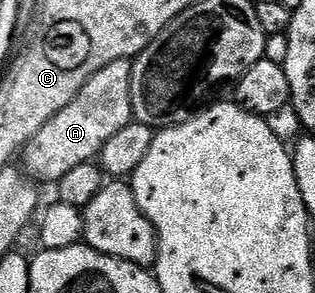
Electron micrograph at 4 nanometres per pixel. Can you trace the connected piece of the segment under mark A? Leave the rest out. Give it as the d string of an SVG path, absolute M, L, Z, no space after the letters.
M126 58L105 64L105 68L101 68L101 72L94 74L85 88L77 92L75 99L61 108L61 112L57 112L57 116L53 116L53 120L49 120L41 132L37 132L32 142L26 143L21 154L22 165L36 183L58 184L65 175L73 172L73 168L94 163L105 144L109 144L109 140L113 140L121 128L133 121L131 67L132 63Z

